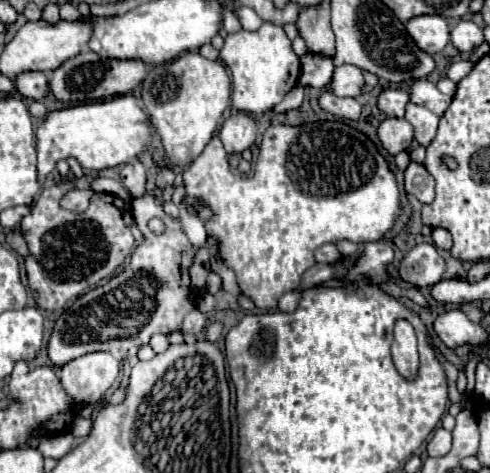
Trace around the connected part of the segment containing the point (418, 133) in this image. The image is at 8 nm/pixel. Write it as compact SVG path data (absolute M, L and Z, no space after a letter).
M409 102L407 108L405 108L405 120L411 122L413 128L415 128L415 140L421 146L429 146L431 140L435 138L435 134L437 134L439 116L435 116L425 106L419 106L419 104Z

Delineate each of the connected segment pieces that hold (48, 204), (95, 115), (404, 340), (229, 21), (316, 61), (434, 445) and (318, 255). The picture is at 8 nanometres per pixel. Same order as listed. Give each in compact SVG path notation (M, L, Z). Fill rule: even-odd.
M69 184L43 190L31 214L21 222L21 230L31 252L31 258L25 258L29 288L37 306L49 312L61 310L85 290L101 286L99 282L109 278L135 246L131 224L125 220L125 214L131 212L129 202L121 198L93 198L89 210L73 214L59 206L59 200L67 190ZM115 204L123 204L123 210Z
M125 94L99 102L53 110L37 126L35 136L37 136L37 170L39 180L43 184L45 176L55 168L55 164L59 160L67 160L69 156L77 158L77 162L83 168L95 172L131 162L149 146L151 130L147 124L147 114L135 102L135 96Z
M397 320L393 328L393 344L391 344L391 356L401 376L413 378L417 374L419 366L419 354L415 346L415 332L411 322Z
M225 7L224 10L224 29L228 34L238 32L239 30L242 29L239 21L237 18L234 16L233 12Z
M319 54L301 56L301 78L299 78L299 82L303 86L325 88L331 82L333 68L335 66L327 56L319 56Z
M437 428L433 438L427 444L427 454L429 456L445 456L451 450L451 432L445 428Z
M323 244L323 246L319 246L317 250L315 250L315 260L317 262L335 262L337 258L339 258L341 254L339 254L339 250L335 248L335 244Z

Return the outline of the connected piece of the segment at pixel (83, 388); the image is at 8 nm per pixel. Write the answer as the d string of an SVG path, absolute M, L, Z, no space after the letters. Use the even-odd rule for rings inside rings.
M93 352L59 368L59 380L73 402L93 404L103 398L119 376L121 362L109 352Z

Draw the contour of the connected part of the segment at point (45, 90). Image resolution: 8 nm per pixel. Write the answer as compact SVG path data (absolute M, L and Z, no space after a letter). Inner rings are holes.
M23 72L13 82L17 86L17 92L23 98L31 98L31 100L37 100L37 102L41 102L51 90L45 72Z

